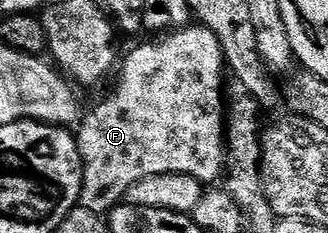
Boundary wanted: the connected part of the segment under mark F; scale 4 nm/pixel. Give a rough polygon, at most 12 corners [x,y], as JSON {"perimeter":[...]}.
{"perimeter":[[209,27],[143,42],[77,126],[79,206],[145,176],[224,173]]}

